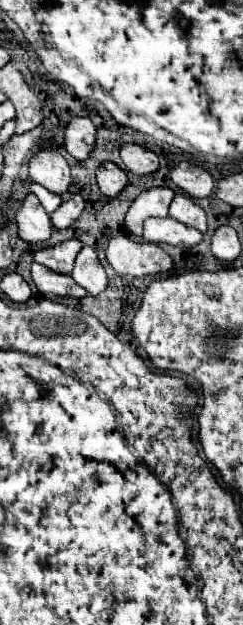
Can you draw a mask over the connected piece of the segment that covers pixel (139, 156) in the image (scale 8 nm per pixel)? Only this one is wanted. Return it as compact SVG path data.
M134 143L122 145L120 157L122 157L126 169L132 171L134 175L148 175L158 169L158 157L152 151L144 149L140 145L134 145Z

